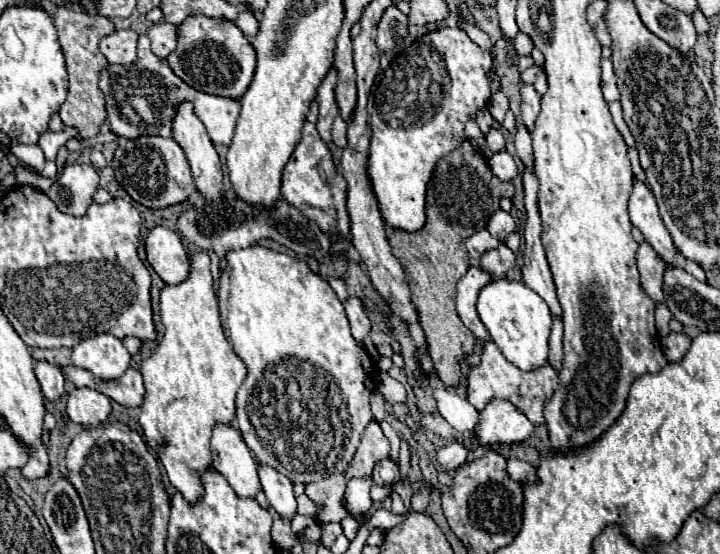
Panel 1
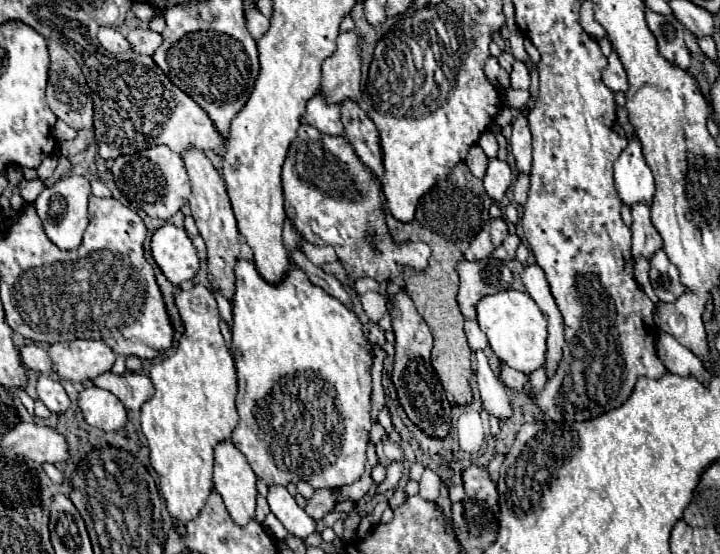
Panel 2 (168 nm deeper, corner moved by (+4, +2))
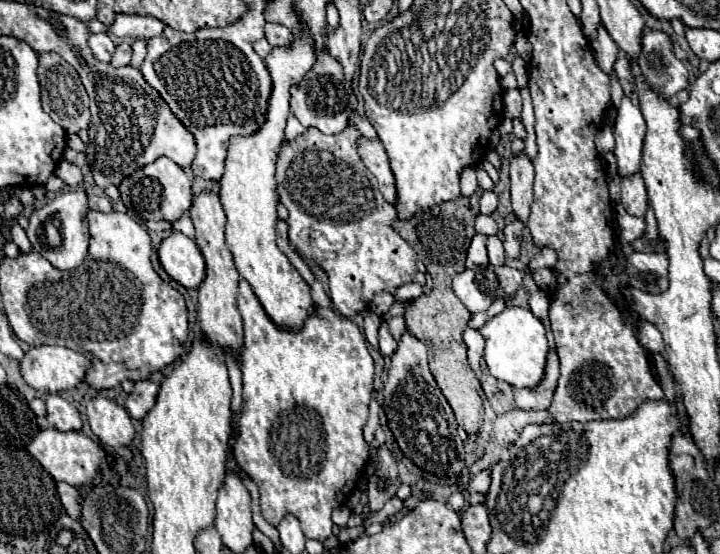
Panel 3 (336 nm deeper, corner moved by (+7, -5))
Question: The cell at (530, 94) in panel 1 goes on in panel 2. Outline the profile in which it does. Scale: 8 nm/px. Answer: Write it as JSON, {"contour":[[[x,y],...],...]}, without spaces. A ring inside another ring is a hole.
{"contour":[[[521,115],[513,123],[511,135],[511,153],[515,157],[515,165],[519,173],[531,173],[531,131],[527,125],[527,117]]]}

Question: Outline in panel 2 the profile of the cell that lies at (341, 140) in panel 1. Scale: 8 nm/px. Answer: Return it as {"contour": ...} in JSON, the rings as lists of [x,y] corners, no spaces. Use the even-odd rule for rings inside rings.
{"contour":[[[317,91],[307,101],[305,107],[305,119],[311,127],[319,129],[321,133],[327,135],[343,135],[343,125],[341,125],[341,105],[339,103],[327,103],[323,91]]]}

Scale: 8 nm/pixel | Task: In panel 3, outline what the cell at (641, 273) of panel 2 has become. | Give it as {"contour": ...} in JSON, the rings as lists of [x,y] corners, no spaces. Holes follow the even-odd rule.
{"contour":[[[648,204],[646,216],[646,237],[652,242],[655,243],[658,239],[658,228],[657,228],[657,221],[655,218],[655,214],[653,208]]]}

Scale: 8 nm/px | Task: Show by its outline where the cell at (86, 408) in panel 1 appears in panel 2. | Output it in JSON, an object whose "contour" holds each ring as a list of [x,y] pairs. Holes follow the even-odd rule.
{"contour":[[[87,387],[79,393],[79,407],[83,411],[85,421],[91,427],[99,427],[103,431],[117,433],[127,425],[127,409],[123,403],[105,389]]]}

